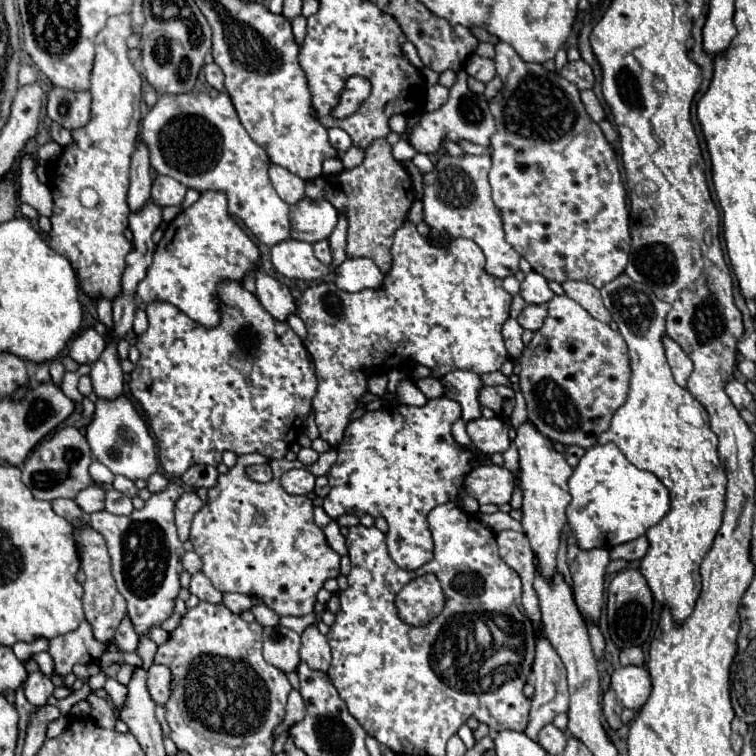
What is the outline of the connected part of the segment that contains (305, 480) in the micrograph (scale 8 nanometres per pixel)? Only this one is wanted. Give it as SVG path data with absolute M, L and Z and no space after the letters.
M305 468L289 470L281 476L281 486L289 494L309 494L315 486L315 476Z

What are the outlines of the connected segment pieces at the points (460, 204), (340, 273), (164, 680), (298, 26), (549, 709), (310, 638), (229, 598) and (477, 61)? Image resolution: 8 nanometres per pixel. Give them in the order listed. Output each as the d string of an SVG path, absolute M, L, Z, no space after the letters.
M449 154L441 156L433 168L433 172L423 176L423 210L425 222L435 232L447 232L451 238L471 238L475 240L487 258L487 272L497 278L507 278L519 270L521 256L505 242L503 220L499 210L491 200L489 174L491 158L489 156L463 156L453 158Z
M347 258L337 270L335 284L345 292L361 292L367 288L379 288L383 274L369 258Z
M153 664L149 668L147 688L157 704L165 704L171 696L171 670L163 664Z
M297 16L293 22L291 22L291 28L293 28L293 36L297 40L297 44L303 44L303 38L307 34L307 20L303 16Z
M543 636L543 640L537 640L537 650L535 650L535 662L531 670L533 686L535 686L535 698L531 702L531 712L529 712L529 724L525 728L525 734L537 742L537 734L543 726L551 724L553 718L559 712L567 712L569 708L569 692L567 692L567 674L561 658L557 652L551 648L551 642Z
M307 626L301 634L301 660L321 672L327 672L327 668L331 664L329 642L317 630L317 626Z
M235 592L223 594L223 604L225 604L233 614L241 614L241 612L245 612L245 610L251 610L251 606L253 606L251 596L235 594Z
M471 54L467 64L465 64L465 72L473 78L477 78L479 82L489 82L495 76L495 62L491 58L483 58L479 54Z

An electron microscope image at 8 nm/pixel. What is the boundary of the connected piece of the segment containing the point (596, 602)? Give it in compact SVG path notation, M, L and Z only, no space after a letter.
M571 534L567 544L569 544L567 558L577 608L585 620L597 624L603 608L603 584L605 584L605 568L609 564L609 552L603 548L595 548L591 552L579 552L575 538Z

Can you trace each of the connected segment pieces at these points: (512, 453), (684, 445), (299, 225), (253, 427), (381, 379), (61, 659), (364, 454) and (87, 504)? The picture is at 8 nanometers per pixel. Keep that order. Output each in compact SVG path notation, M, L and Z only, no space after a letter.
M511 426L509 428L509 437L511 440L511 444L507 451L503 453L504 457L504 466L510 470L513 475L515 476L515 481L517 484L520 484L520 480L517 476L517 471L519 468L519 454L517 447L515 446L514 439L515 439L515 429Z
M625 272L601 288L601 298L629 346L631 388L629 388L627 402L615 412L609 430L599 436L599 442L601 444L613 442L627 456L631 464L635 464L639 470L653 472L669 488L671 510L663 520L659 520L655 526L647 530L649 550L641 560L641 572L647 578L655 600L671 608L675 622L683 622L693 612L693 606L701 594L699 566L705 554L711 550L713 538L721 528L721 520L723 520L727 478L717 456L717 436L709 428L709 417L703 406L689 394L689 390L681 388L673 380L671 368L667 364L663 338L667 336L665 316L671 310L671 306L659 300L649 286L633 282Z
M299 200L299 204L291 206L289 222L291 222L291 238L315 244L331 236L337 226L337 210L325 200Z
M235 280L219 282L217 298L221 300L221 320L215 328L197 324L169 302L149 304L149 328L135 344L141 358L131 372L131 394L147 412L157 440L161 466L173 478L179 478L193 464L217 466L225 450L231 450L237 456L259 452L269 460L283 458L289 444L299 438L311 412L311 400L317 392L315 366L289 322L275 320L261 302L257 302L257 296Z
M375 374L371 380L369 380L369 392L383 398L387 394L387 376L385 374Z
M89 622L69 634L57 636L49 642L49 654L55 660L55 674L67 676L75 664L93 664L105 652L105 646L93 638Z
M441 396L429 400L425 406L407 406L407 404L391 404L377 412L365 412L361 418L353 420L345 432L343 442L337 446L337 462L329 470L329 486L331 492L325 496L323 510L331 518L339 518L343 514L371 514L383 516L389 524L387 532L387 548L389 556L405 570L417 570L433 556L433 540L427 528L427 514L445 502L455 500L459 488L463 486L463 478L467 472L475 468L473 454L469 450L461 450L451 434L451 426L461 418L459 402Z
M93 484L89 488L85 488L83 492L79 492L79 496L75 498L75 502L79 504L79 508L85 514L93 514L105 508L105 490L99 484Z

